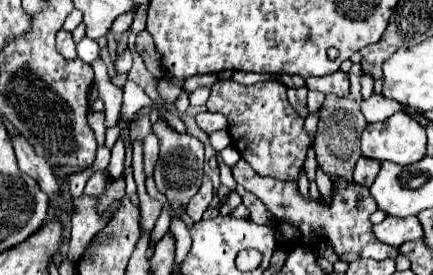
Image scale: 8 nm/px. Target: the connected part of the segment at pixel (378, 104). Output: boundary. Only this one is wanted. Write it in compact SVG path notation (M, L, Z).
M373 94L371 98L363 100L363 104L361 104L361 112L367 122L383 122L385 118L401 111L403 111L403 106L400 103L383 100L381 94Z

